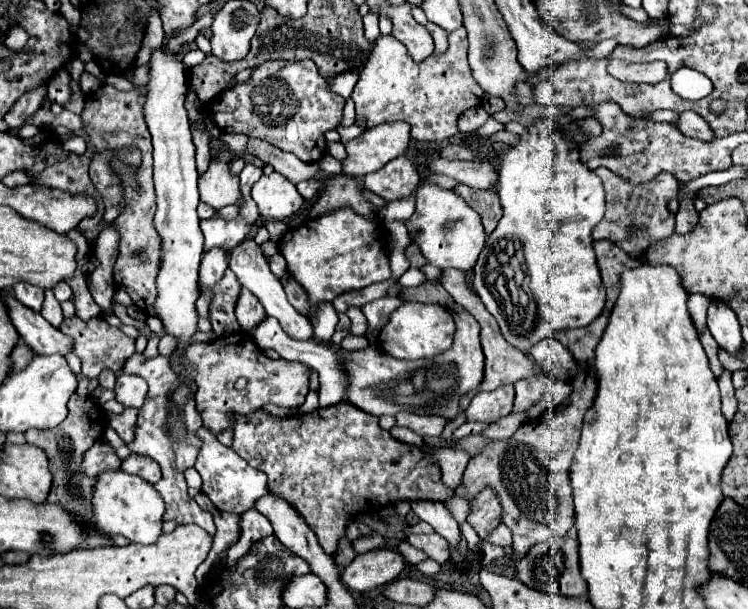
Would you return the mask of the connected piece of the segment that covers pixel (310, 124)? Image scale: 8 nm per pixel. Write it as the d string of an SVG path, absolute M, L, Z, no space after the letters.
M313 60L287 62L281 70L263 82L247 80L219 94L213 102L203 106L203 112L213 120L221 132L243 132L249 138L261 138L283 152L293 152L303 162L317 162L325 154L325 132L337 128L343 120L346 100L327 90L327 80L317 72Z

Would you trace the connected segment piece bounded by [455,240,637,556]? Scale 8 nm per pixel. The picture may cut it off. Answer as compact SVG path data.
M609 240L593 242L593 246L597 254L597 266L599 266L605 290L607 290L605 310L601 312L597 320L593 320L585 328L559 330L557 334L553 334L579 360L581 372L587 374L585 384L583 386L577 384L571 396L565 398L551 416L523 424L507 440L493 440L479 456L469 460L465 468L463 484L455 490L457 496L465 500L473 498L485 486L493 486L497 490L501 504L503 504L501 522L513 530L513 550L519 556L525 554L525 550L529 550L533 542L543 542L545 538L551 538L551 536L553 538L565 536L573 524L573 488L571 488L569 468L571 468L573 454L577 450L577 438L579 438L583 416L593 404L593 398L597 392L597 382L595 382L593 364L591 364L593 350L605 330L609 310L613 308L613 302L617 300L617 282L619 282L621 270L625 266L637 266L635 258L627 256L619 246L615 246Z

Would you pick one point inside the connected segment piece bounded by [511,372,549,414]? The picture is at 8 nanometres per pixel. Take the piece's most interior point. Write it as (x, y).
(529, 391)

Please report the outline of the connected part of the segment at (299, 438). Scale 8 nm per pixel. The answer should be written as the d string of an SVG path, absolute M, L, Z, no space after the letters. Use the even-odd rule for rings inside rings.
M343 400L335 406L317 408L309 414L275 418L265 410L257 410L253 414L237 416L235 420L235 452L245 458L253 468L267 474L269 492L283 496L313 528L319 538L321 548L331 556L337 550L341 536L345 536L345 528L349 522L367 511L372 514L401 500L439 500L445 502L453 496L453 490L441 482L441 470L433 464L425 454L421 454L419 446L403 444L395 440L387 430L381 430L377 418Z

